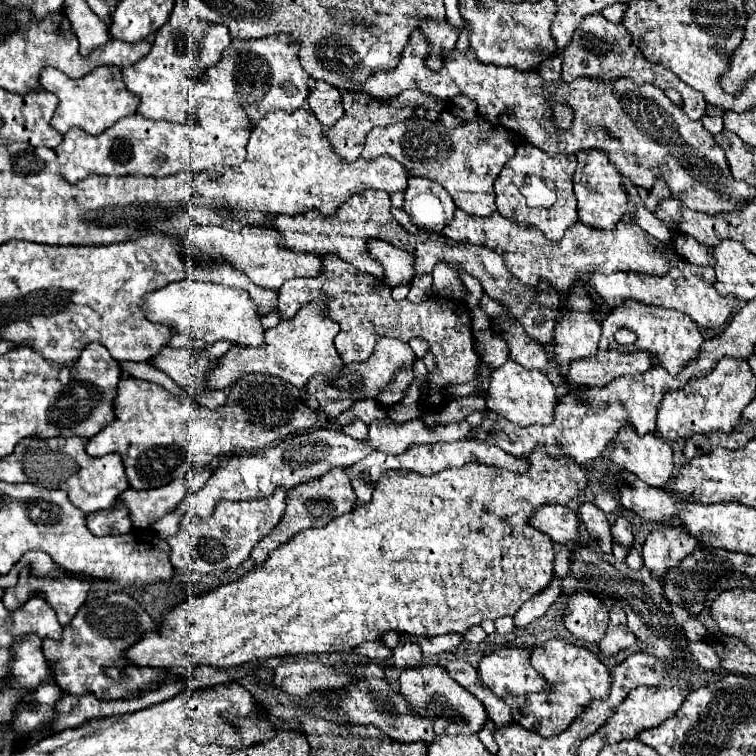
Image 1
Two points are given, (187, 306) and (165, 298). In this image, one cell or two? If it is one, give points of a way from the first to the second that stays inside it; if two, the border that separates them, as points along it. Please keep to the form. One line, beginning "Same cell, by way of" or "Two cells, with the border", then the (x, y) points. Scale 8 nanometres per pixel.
Same cell, by way of (176, 306)

